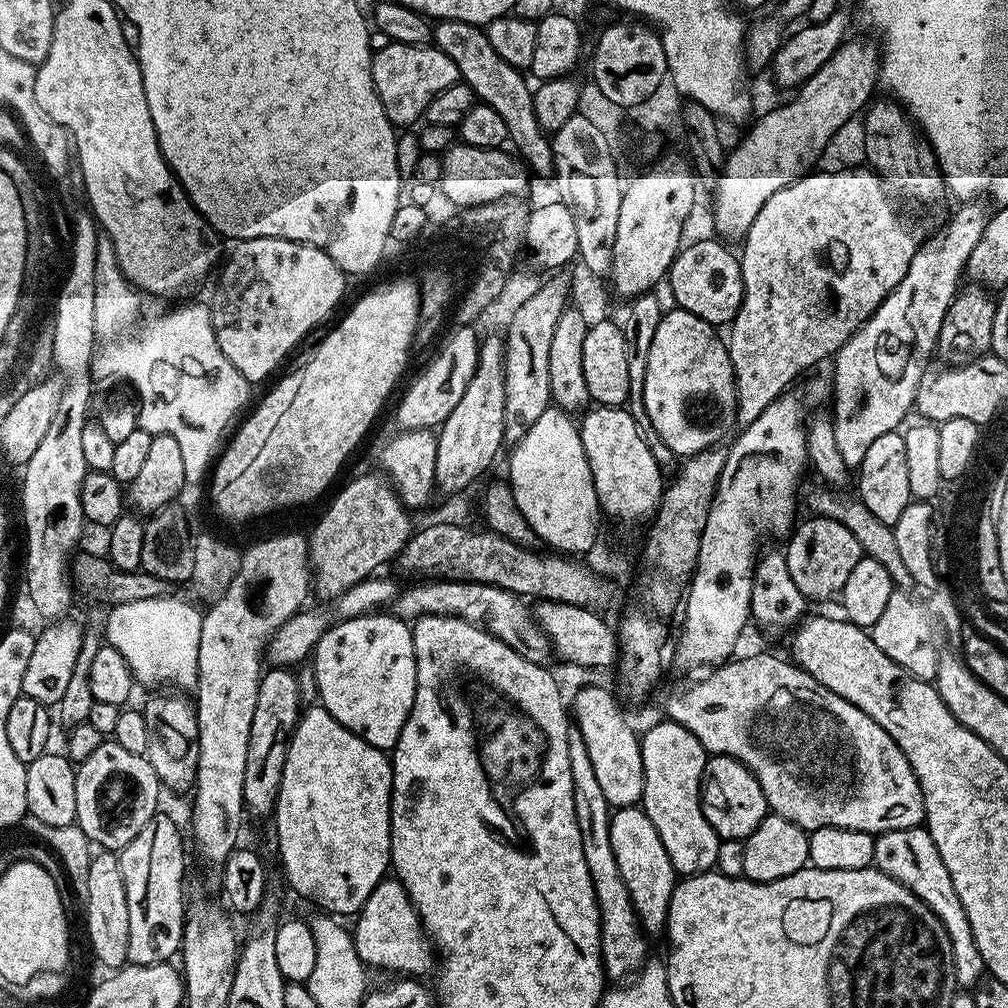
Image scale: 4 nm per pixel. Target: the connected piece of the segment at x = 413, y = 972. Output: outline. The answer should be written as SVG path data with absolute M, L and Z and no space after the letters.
M395 878L381 880L378 887L373 889L361 905L354 921L356 921L356 928L354 927L351 933L352 940L356 944L358 958L369 969L385 968L388 972L400 972L396 974L403 974L408 978L420 978L423 977L423 972L433 971L434 945L420 925L420 915L417 914L411 898L408 897L408 891L400 885L399 880Z

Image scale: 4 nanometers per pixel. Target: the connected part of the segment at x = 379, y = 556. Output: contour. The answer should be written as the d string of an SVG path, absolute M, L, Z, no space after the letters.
M362 474L352 479L334 498L322 518L317 522L309 541L309 563L315 573L325 570L325 575L316 576L315 587L322 590L326 602L331 602L354 586L357 582L373 575L382 564L393 561L402 546L406 544L414 531L409 511L401 503L393 485L385 478L376 474Z

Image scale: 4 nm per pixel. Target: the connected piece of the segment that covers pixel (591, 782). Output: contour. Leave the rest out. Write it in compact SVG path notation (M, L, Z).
M572 730L568 734L570 750L570 778L574 778L574 814L578 818L578 830L582 830L582 854L586 854L586 866L594 886L596 901L600 907L600 949L604 959L604 975L609 981L620 982L639 972L649 959L646 933L640 927L626 882L618 874L618 862L614 862L614 850L610 846L610 822L612 812L606 797L598 786L594 766L590 766L590 754L586 754L583 735Z

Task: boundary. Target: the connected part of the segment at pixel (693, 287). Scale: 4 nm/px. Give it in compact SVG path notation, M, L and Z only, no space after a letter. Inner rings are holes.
M719 239L685 243L668 267L666 285L672 291L675 307L685 308L713 326L731 325L744 297L742 270L735 251L731 252ZM717 240L717 241L716 241Z

